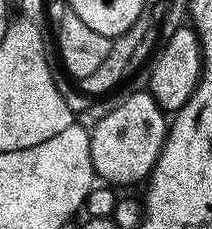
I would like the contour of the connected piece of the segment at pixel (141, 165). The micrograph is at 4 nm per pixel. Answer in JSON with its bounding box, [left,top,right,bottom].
[90,91,169,188]

